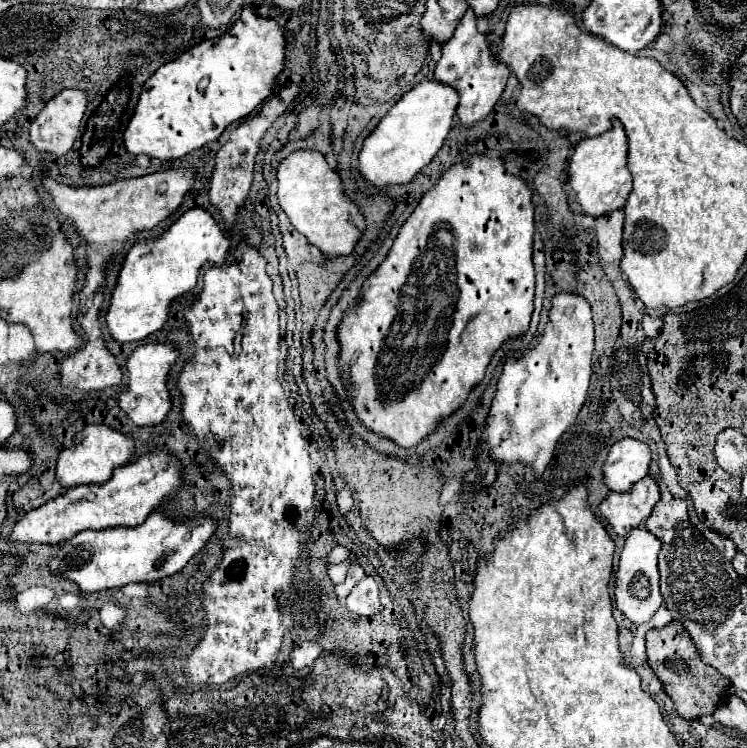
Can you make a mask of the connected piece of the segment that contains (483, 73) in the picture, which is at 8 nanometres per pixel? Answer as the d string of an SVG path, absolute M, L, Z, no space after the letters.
M466 10L464 18L458 22L454 30L454 36L442 46L442 58L438 60L436 74L434 74L438 82L456 86L460 94L460 106L456 114L462 126L472 126L490 114L490 110L494 108L494 104L498 102L500 94L506 88L508 76L510 76L508 66L504 66L500 58L492 54L486 34L478 32L476 14L472 14L472 10Z

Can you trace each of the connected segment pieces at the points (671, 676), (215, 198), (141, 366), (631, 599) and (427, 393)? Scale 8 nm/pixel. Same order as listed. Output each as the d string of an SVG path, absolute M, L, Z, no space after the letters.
M674 620L668 626L656 630L648 630L646 634L646 648L648 648L648 664L654 670L654 674L660 678L666 694L672 698L678 714L686 720L702 718L712 714L724 698L730 694L730 682L728 678L720 676L718 670L704 664L688 630Z
M290 85L282 88L278 94L274 92L268 100L265 101L264 106L258 110L256 116L248 118L246 122L242 122L236 130L232 130L230 134L230 142L226 146L220 148L220 152L216 154L216 168L212 172L210 178L210 204L214 208L220 210L222 218L226 220L226 224L232 224L236 220L236 212L240 206L244 206L246 196L250 192L250 182L252 182L252 168L254 168L254 158L258 154L258 146L260 140L264 136L264 132L272 126L272 122L283 114L286 109L292 106L294 101L300 94L299 86Z
M164 340L164 342L150 342L144 346L138 346L132 352L132 356L128 358L126 368L128 368L130 384L124 392L120 392L118 404L136 426L156 426L170 412L172 398L170 398L170 390L168 390L168 372L176 364L178 356L180 356L180 352L176 348L176 344L170 340Z
M634 528L630 536L626 538L626 546L620 554L618 572L614 576L614 598L616 608L634 624L648 622L654 612L662 605L662 594L658 586L658 552L660 552L660 540L652 540L652 534L642 528Z
M474 154L470 160L452 164L440 180L422 196L416 210L408 220L402 224L392 250L388 252L386 260L376 268L376 272L364 282L362 294L364 300L356 304L350 312L346 312L340 328L338 340L342 346L340 360L350 360L350 402L366 424L366 428L374 430L380 436L392 438L402 448L412 448L432 434L440 424L442 416L450 416L454 410L462 406L468 398L470 390L484 378L484 370L492 358L492 354L510 338L526 332L532 316L532 300L534 300L534 266L532 266L532 234L534 234L534 204L532 204L532 190L528 188L526 180L514 174L508 174L504 168L504 160L498 156L488 154Z

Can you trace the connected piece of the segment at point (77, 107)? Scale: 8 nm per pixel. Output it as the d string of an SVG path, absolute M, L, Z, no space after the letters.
M68 88L56 94L30 126L30 142L40 152L66 154L80 134L80 120L86 112L86 92Z

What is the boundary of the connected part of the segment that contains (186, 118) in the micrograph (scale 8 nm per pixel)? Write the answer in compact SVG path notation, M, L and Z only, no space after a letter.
M250 8L240 12L234 26L218 38L204 40L192 46L188 52L176 60L160 66L152 78L144 84L136 110L124 132L126 150L134 156L148 154L150 158L176 160L192 150L202 148L206 142L216 140L224 128L244 116L248 116L264 98L268 98L278 82L278 74L284 70L286 52L286 28L282 28L274 18L258 16Z

